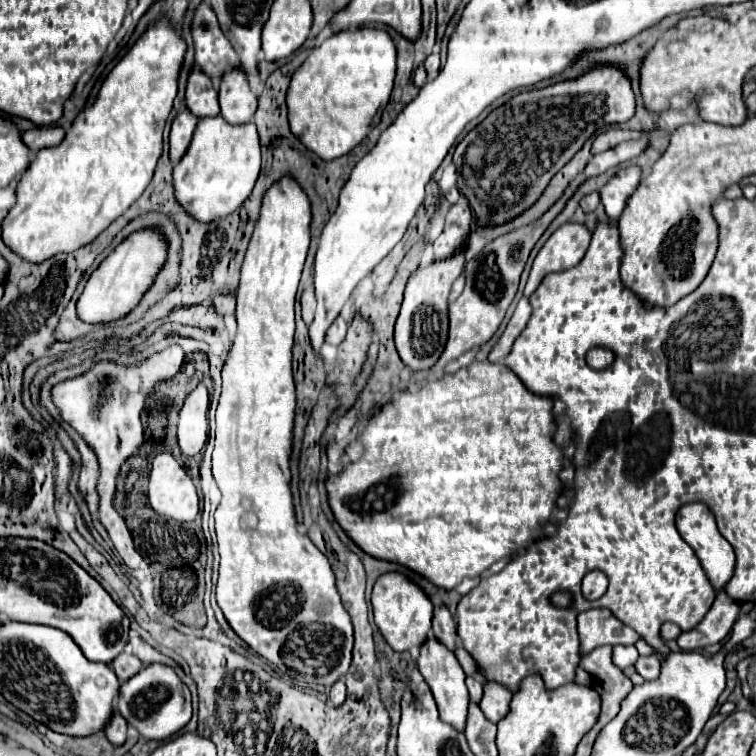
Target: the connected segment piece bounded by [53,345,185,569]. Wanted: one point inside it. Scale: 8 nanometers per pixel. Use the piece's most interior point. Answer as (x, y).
(104, 405)

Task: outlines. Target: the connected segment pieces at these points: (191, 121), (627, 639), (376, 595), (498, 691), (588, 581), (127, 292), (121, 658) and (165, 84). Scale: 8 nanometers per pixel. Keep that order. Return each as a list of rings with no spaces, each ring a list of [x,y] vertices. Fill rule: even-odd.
[[[185,107],[177,113],[177,117],[173,119],[173,125],[171,125],[171,135],[169,135],[169,143],[171,143],[171,151],[169,151],[169,157],[173,159],[173,165],[179,163],[179,159],[185,155],[189,143],[191,143],[191,137],[193,137],[193,131],[195,131],[195,125],[197,125],[197,117]]]
[[[581,611],[577,615],[581,655],[591,653],[597,645],[634,645],[641,639],[631,627],[625,627],[611,611]]]
[[[389,571],[377,577],[371,593],[371,605],[375,613],[375,625],[395,651],[409,651],[411,647],[421,647],[429,637],[433,605],[425,591],[415,585],[407,575],[399,571]]]
[[[497,681],[483,683],[483,697],[479,701],[481,711],[493,723],[499,723],[509,713],[509,699],[511,691]]]
[[[591,571],[583,579],[583,597],[589,601],[599,599],[607,591],[607,577],[601,571]]]
[[[145,227],[131,233],[91,273],[77,301],[77,317],[93,325],[123,319],[139,305],[139,301],[151,289],[157,273],[165,267],[165,263],[167,263],[167,239],[159,227]]]
[[[121,653],[109,663],[109,667],[115,671],[119,681],[125,681],[125,679],[129,679],[129,675],[135,675],[141,669],[141,661],[135,655]]]
[[[167,19],[157,21],[107,75],[97,101],[75,117],[65,139],[57,147],[37,153],[35,163],[29,165],[17,183],[17,203],[1,223],[1,239],[13,253],[29,263],[43,263],[59,253],[73,253],[91,243],[143,195],[153,179],[155,163],[163,153],[161,135],[177,93],[183,55],[183,37],[175,35]]]

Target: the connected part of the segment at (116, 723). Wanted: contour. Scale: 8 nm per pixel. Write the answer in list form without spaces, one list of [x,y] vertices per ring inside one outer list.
[[[115,709],[113,711],[113,719],[109,719],[109,723],[105,725],[105,735],[113,745],[121,745],[127,739],[127,721],[121,717],[121,713]]]

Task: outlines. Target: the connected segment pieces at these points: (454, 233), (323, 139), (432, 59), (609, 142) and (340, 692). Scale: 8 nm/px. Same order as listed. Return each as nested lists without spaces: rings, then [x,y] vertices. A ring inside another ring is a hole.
[[[455,203],[451,205],[447,213],[447,223],[443,233],[435,239],[435,259],[445,259],[457,251],[457,247],[467,239],[471,231],[471,213],[467,203]]]
[[[357,27],[347,29],[337,35],[331,35],[323,45],[319,45],[305,63],[293,73],[291,85],[287,89],[287,109],[289,109],[289,123],[291,133],[319,159],[331,161],[337,157],[347,155],[353,147],[357,147],[371,127],[375,125],[375,117],[381,109],[385,109],[393,79],[395,79],[395,45],[387,31],[375,27]]]
[[[435,49],[435,51],[427,57],[427,61],[425,61],[427,81],[431,81],[431,79],[435,79],[435,77],[437,77],[437,73],[439,73],[441,68],[439,49]],[[427,61],[429,61],[429,63],[427,63]]]
[[[607,129],[601,135],[597,135],[597,139],[593,141],[593,153],[601,153],[605,149],[615,147],[621,141],[629,141],[629,139],[639,139],[643,137],[641,131],[629,131],[629,129]]]
[[[340,679],[339,682],[336,682],[330,691],[330,700],[336,707],[342,705],[347,697],[345,683],[341,681],[344,681],[344,679]]]

